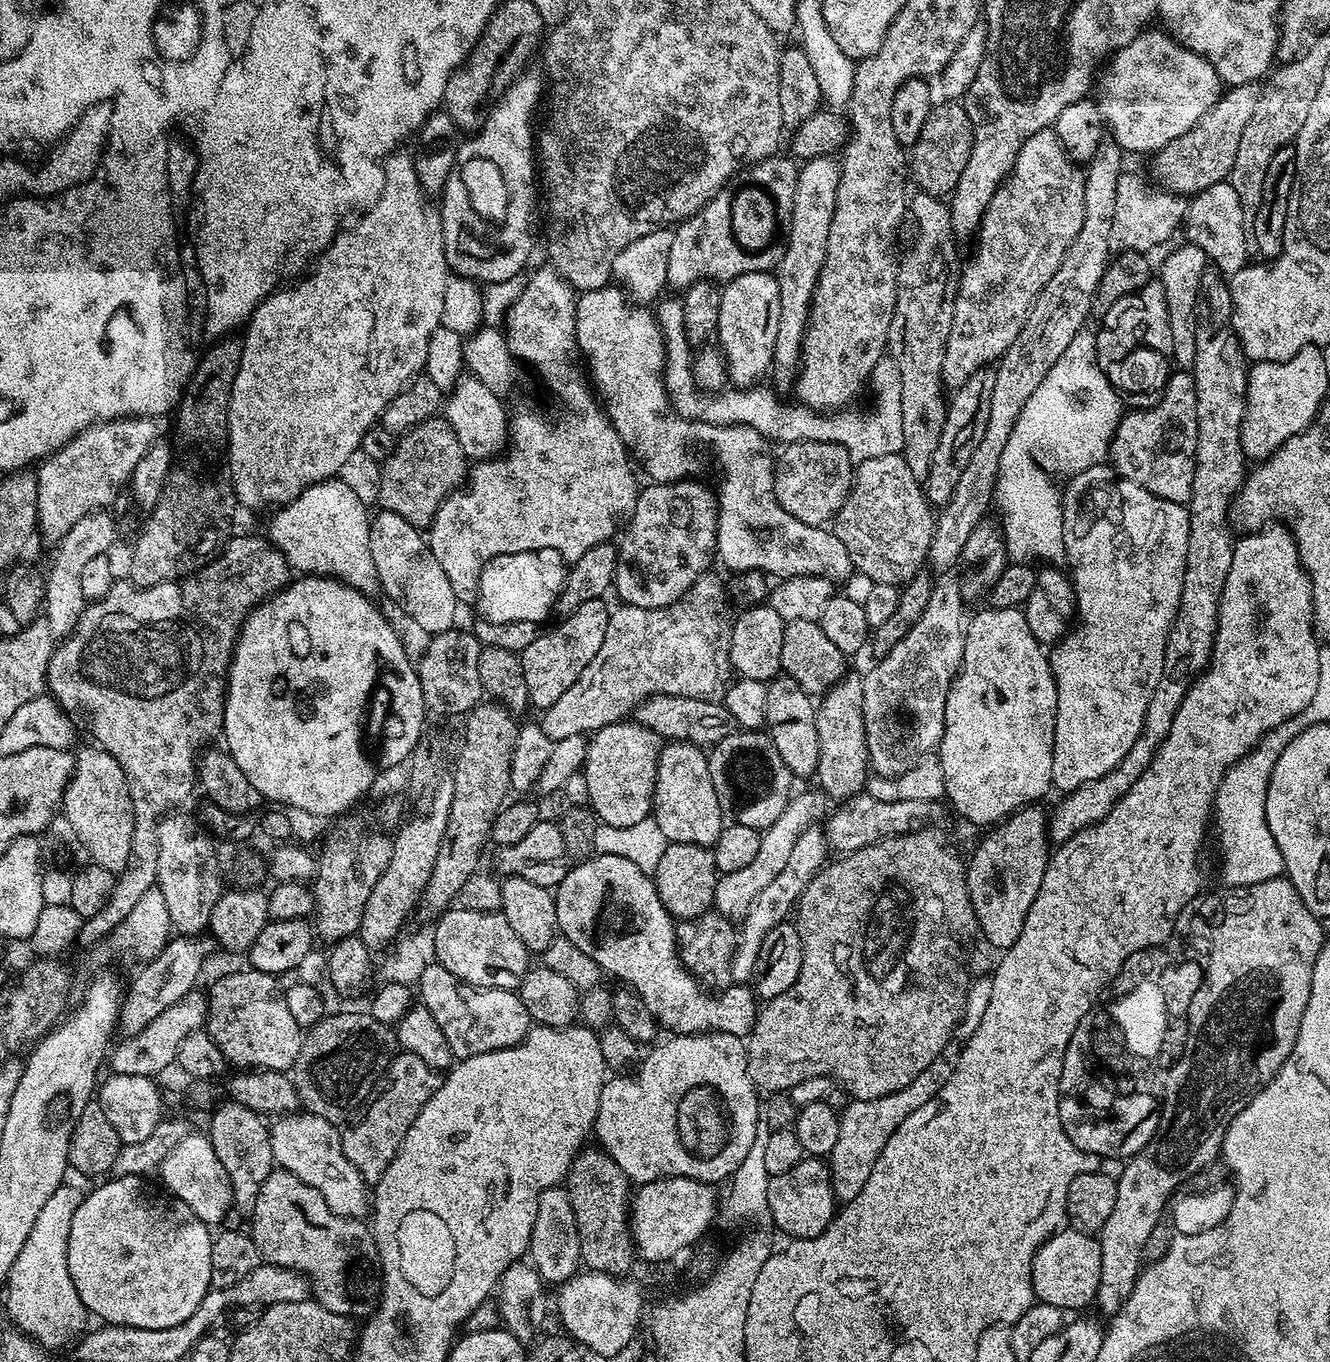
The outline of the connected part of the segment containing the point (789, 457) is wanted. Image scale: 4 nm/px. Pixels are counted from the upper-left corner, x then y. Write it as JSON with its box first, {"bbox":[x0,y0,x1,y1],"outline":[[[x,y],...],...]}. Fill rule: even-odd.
{"bbox":[775,438,854,525],"outline":[[[817,438],[817,439],[815,439],[815,440],[800,440],[800,441],[796,442],[796,443],[794,443],[794,444],[789,444],[789,445],[787,445],[787,447],[785,447],[785,448],[783,449],[783,451],[781,451],[781,452],[784,452],[784,453],[781,454],[780,458],[779,458],[779,456],[778,456],[778,463],[775,465],[775,494],[776,494],[776,498],[777,498],[778,502],[780,503],[780,505],[782,505],[782,507],[784,507],[785,510],[789,511],[790,514],[792,514],[792,515],[794,516],[794,518],[798,518],[798,519],[800,519],[800,520],[801,520],[802,522],[804,522],[804,523],[813,524],[813,525],[814,525],[814,518],[822,518],[822,516],[826,517],[826,519],[828,519],[829,521],[831,521],[831,520],[833,519],[833,517],[835,517],[836,513],[839,512],[839,510],[840,510],[840,508],[842,507],[842,505],[844,505],[844,499],[847,498],[849,492],[851,492],[851,490],[852,490],[852,482],[853,482],[853,479],[854,479],[854,460],[853,460],[853,464],[852,464],[851,458],[848,457],[848,452],[847,452],[847,450],[844,449],[843,446],[840,445],[840,444],[843,444],[843,443],[840,443],[840,442],[833,442],[831,439],[828,439],[828,438]],[[807,468],[809,468],[809,470],[812,471],[814,475],[816,475],[816,480],[817,480],[818,483],[820,483],[820,488],[821,488],[821,490],[824,491],[824,492],[804,492],[804,491],[807,490],[807,488],[812,488],[812,487],[814,487],[815,484],[816,484],[815,478],[812,477],[810,473],[804,472],[804,471],[807,470]]]}

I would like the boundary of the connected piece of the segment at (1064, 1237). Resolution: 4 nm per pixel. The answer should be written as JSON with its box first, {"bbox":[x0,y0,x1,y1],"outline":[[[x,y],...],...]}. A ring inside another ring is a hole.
{"bbox":[1032,1227,1102,1310],"outline":[[[1075,1227],[1067,1228],[1053,1232],[1043,1248],[1037,1252],[1032,1264],[1032,1291],[1039,1303],[1071,1310],[1084,1308],[1095,1301],[1102,1274],[1102,1250],[1095,1235]]]}

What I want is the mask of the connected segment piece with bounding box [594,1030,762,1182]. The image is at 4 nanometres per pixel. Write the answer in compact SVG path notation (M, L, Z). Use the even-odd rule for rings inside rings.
M713 1030L711 1032L695 1032L692 1036L671 1037L676 1046L692 1048L704 1062L702 1074L706 1070L706 1078L702 1082L710 1082L712 1086L720 1086L720 1094L700 1094L700 1106L694 1108L692 1116L700 1114L700 1126L694 1122L694 1130L712 1134L714 1138L678 1138L676 1128L676 1106L666 1102L660 1110L668 1112L668 1116L646 1116L644 1110L636 1106L636 1086L630 1082L630 1074L616 1074L612 1080L605 1079L602 1098L598 1102L598 1114L594 1125L594 1136L597 1136L599 1147L607 1152L614 1162L624 1171L632 1182L654 1180L657 1173L680 1172L691 1173L692 1176L705 1175L707 1181L716 1182L719 1176L726 1174L730 1178L738 1170L745 1152L724 1152L724 1156L692 1156L692 1152L684 1152L688 1148L688 1140L708 1140L708 1144L749 1144L748 1137L755 1136L755 1123L761 1117L762 1104L756 1101L758 1089L752 1083L748 1073L748 1050L743 1039L740 1040L729 1030ZM664 1148L664 1152L660 1152ZM672 1148L680 1148L680 1152L672 1152Z

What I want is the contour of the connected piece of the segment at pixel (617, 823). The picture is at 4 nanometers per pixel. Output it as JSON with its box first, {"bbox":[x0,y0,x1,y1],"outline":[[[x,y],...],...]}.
{"bbox":[582,720,663,828],"outline":[[[635,720],[612,721],[591,735],[585,749],[582,775],[587,783],[589,805],[603,825],[628,828],[651,813],[663,745],[656,731]]]}

